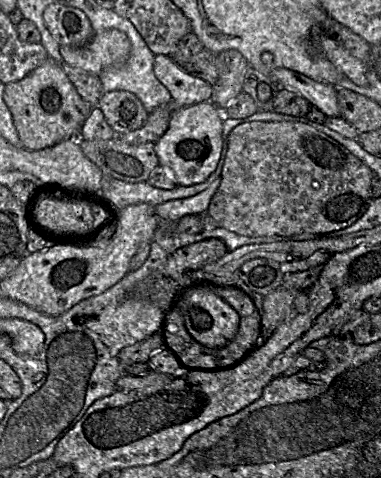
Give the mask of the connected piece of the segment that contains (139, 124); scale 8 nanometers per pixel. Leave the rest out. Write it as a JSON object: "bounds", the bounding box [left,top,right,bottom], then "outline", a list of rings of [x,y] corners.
{"bounds":[97,90,149,135],"outline":[[[126,90],[103,92],[97,106],[116,135],[142,128],[149,116],[140,99]]]}

